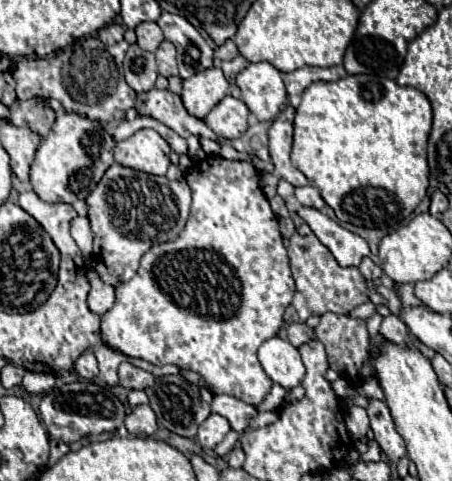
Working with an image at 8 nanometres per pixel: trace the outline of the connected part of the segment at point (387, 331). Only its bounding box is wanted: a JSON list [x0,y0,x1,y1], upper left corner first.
[380,315,408,347]

